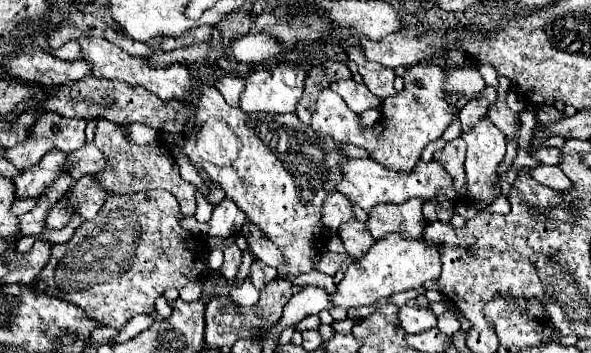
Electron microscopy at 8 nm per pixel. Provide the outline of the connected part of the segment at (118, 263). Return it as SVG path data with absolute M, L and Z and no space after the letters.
M155 189L139 191L133 195L109 193L93 221L81 223L67 243L55 245L51 249L51 259L33 281L33 287L37 291L45 291L53 297L61 297L69 303L79 305L91 319L101 321L103 325L109 325L113 329L121 329L131 317L139 313L155 317L155 299L161 297L165 289L183 289L187 283L213 281L213 269L207 263L211 251L209 245L205 241L199 241L199 237L191 231L183 229L181 219L183 215L179 211L179 203L169 191Z

